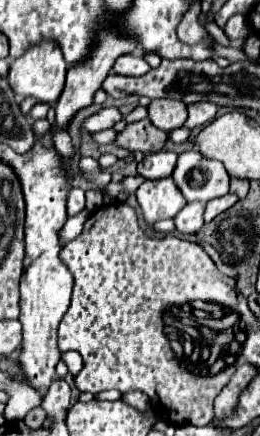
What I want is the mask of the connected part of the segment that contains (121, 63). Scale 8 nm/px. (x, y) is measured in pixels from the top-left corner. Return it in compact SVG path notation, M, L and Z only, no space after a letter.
M135 54L119 56L119 60L113 66L113 72L123 74L123 76L143 76L147 70L149 70L149 64L145 62L145 58L135 56Z

